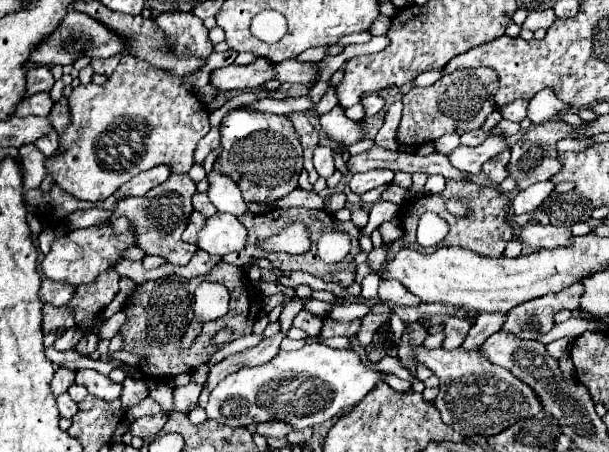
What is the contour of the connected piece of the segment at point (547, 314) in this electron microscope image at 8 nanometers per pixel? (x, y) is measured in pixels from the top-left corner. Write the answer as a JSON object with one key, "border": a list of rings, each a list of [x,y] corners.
{"border":[[[576,282],[558,294],[518,304],[512,312],[508,312],[508,320],[502,330],[512,332],[522,340],[534,340],[538,334],[546,334],[554,326],[554,314],[558,310],[580,308],[580,294],[584,294],[584,286]]]}

